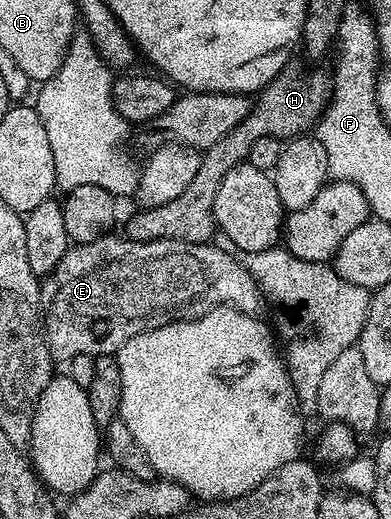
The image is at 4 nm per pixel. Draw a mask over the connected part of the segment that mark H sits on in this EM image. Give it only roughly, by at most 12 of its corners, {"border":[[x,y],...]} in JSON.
{"border":[[280,72],[201,152],[195,179],[141,208],[124,235],[207,244],[227,170],[257,138],[308,133],[329,105],[326,72]]}

